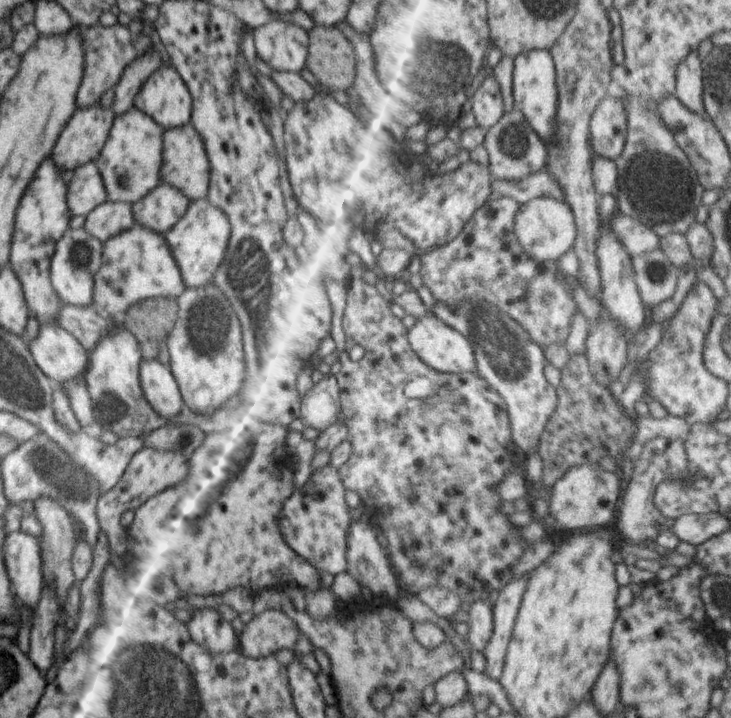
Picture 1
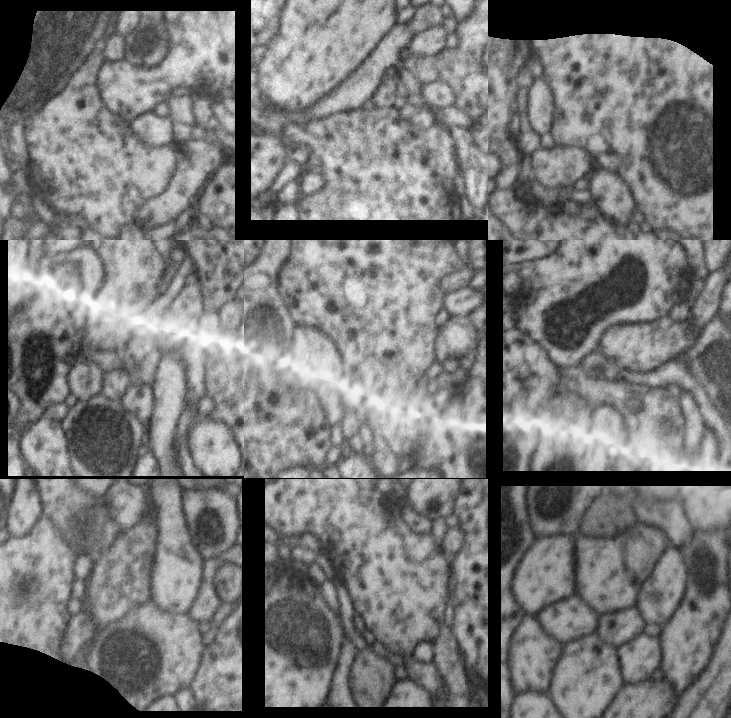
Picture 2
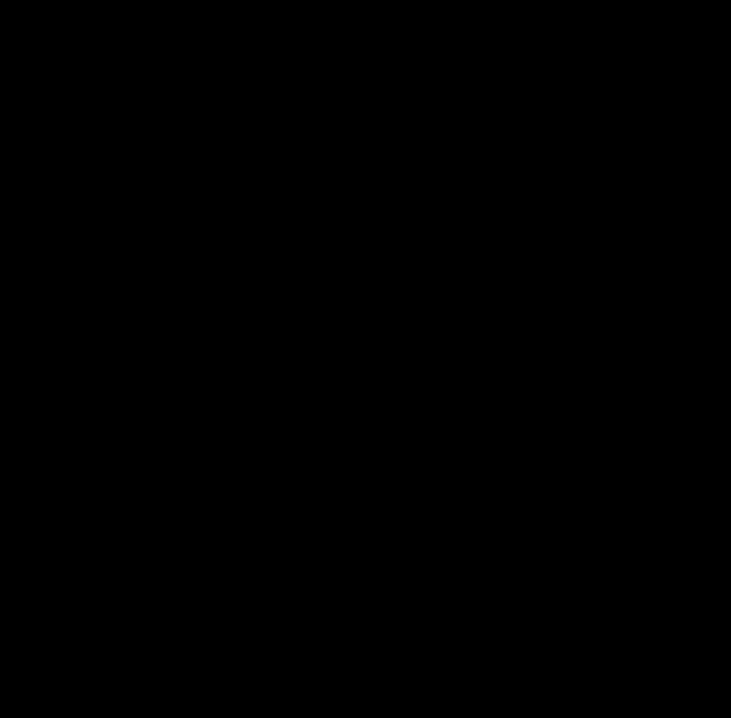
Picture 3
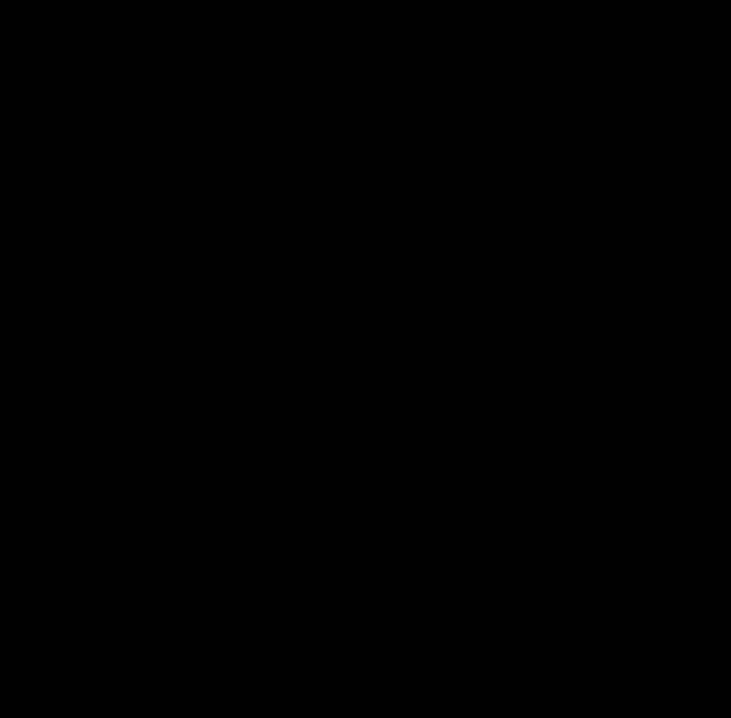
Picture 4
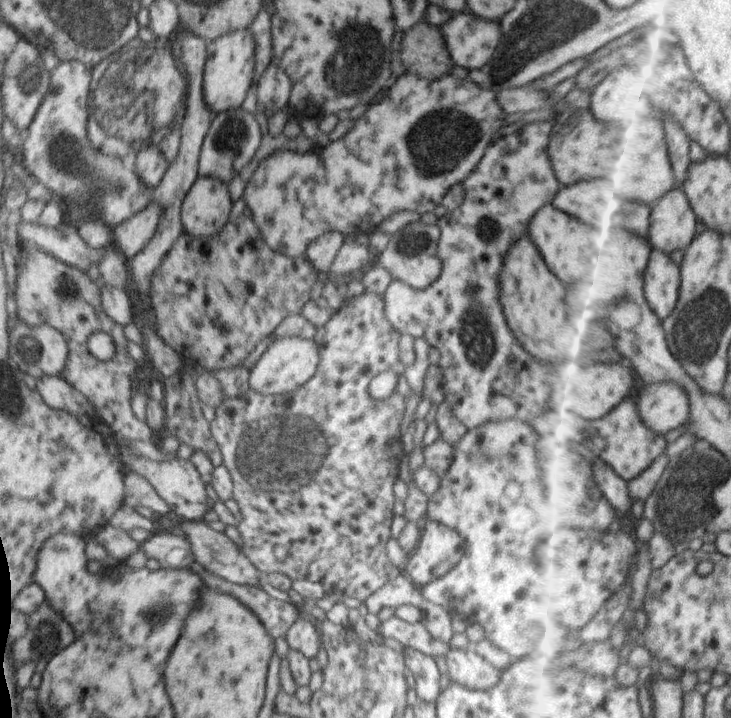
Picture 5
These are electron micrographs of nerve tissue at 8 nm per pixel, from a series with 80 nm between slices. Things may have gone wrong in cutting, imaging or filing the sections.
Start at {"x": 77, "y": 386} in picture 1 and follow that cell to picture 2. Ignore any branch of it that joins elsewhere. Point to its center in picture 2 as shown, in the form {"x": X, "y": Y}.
{"x": 694, "y": 430}

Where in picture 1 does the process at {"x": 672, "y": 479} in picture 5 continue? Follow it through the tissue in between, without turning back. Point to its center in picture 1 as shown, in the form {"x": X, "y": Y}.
{"x": 38, "y": 469}

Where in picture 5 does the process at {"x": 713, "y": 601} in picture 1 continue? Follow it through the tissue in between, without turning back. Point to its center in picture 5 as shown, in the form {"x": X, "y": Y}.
{"x": 52, "y": 635}

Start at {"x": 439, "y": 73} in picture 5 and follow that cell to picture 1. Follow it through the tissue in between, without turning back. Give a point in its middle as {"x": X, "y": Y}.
{"x": 332, "y": 61}

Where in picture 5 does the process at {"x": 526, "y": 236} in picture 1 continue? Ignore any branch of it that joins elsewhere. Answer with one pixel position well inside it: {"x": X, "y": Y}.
{"x": 206, "y": 206}

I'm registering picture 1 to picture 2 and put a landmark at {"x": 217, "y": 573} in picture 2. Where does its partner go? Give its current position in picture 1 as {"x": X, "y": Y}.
{"x": 500, "y": 106}

